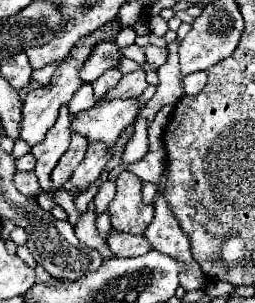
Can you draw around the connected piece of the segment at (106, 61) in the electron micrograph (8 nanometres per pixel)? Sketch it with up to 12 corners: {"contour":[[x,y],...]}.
{"contour":[[98,43],[78,75],[92,83],[118,61],[116,43]]}

